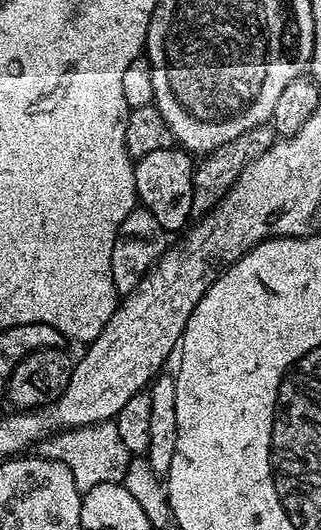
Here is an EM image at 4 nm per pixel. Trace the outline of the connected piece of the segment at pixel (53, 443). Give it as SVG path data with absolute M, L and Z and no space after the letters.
M112 421L52 434L36 445L36 453L39 458L58 460L66 465L72 472L78 491L83 493L96 485L122 483L132 458Z

